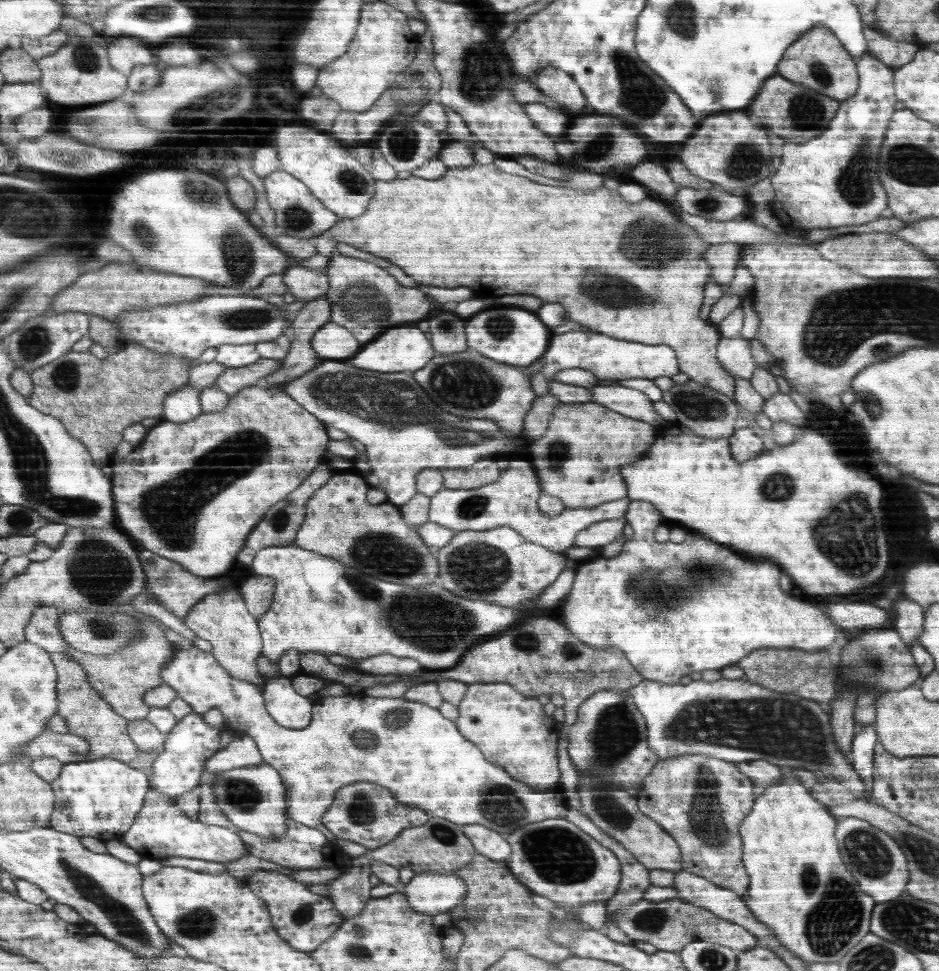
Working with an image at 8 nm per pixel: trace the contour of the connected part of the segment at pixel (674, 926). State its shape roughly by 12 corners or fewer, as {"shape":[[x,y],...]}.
{"shape":[[678,898],[607,915],[631,941],[679,952],[697,940],[756,947],[743,925]]}

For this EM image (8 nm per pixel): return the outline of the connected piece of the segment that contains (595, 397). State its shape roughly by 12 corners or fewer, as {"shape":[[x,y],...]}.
{"shape":[[594,385],[589,402],[664,429],[668,423],[642,392]]}

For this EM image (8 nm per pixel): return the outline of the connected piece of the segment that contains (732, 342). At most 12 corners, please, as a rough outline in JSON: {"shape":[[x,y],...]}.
{"shape":[[720,340],[719,362],[733,377],[750,380],[757,368],[750,341]]}

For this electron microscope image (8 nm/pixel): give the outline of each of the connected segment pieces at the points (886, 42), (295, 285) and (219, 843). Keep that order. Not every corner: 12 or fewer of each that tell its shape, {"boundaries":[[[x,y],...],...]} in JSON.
{"boundaries":[[[878,29],[865,32],[870,54],[893,67],[912,63],[922,49]],[[300,266],[283,273],[287,292],[302,304],[324,297],[323,270]],[[156,789],[122,840],[145,857],[232,862],[234,828],[196,821]]]}

